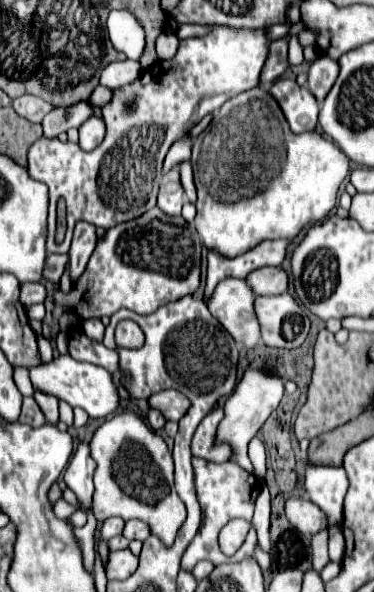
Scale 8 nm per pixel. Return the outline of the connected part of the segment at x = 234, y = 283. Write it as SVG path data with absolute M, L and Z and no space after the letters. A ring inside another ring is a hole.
M223 279L207 299L211 315L243 347L255 347L261 341L259 323L253 311L253 291L245 279Z

